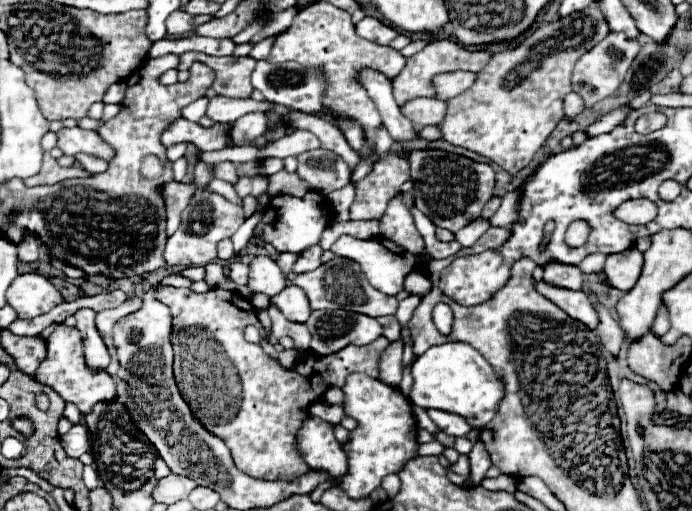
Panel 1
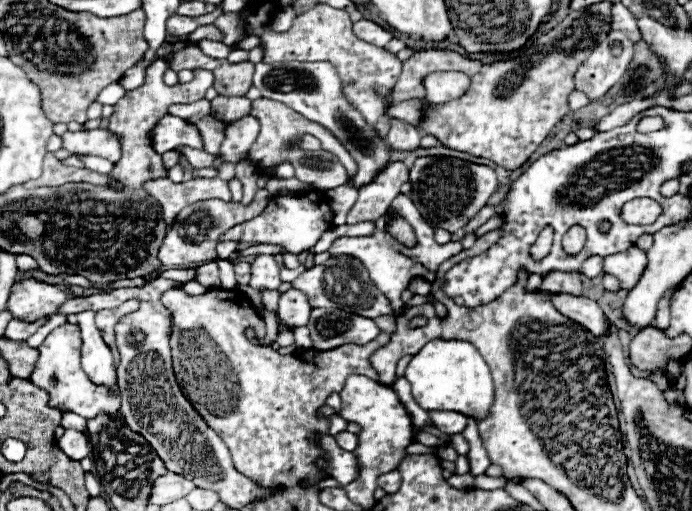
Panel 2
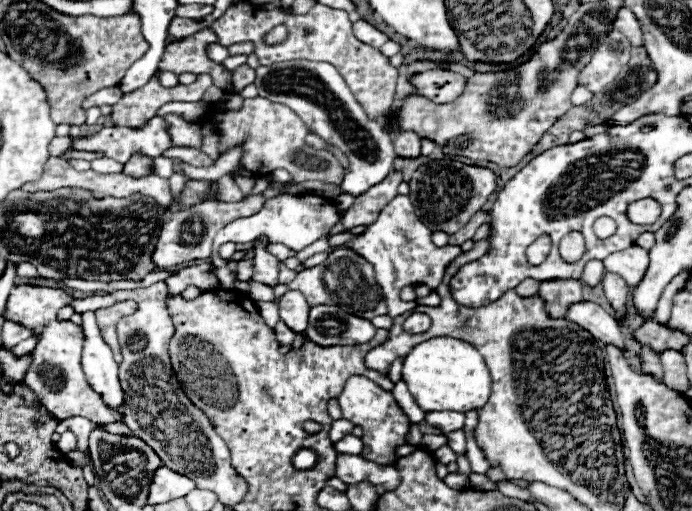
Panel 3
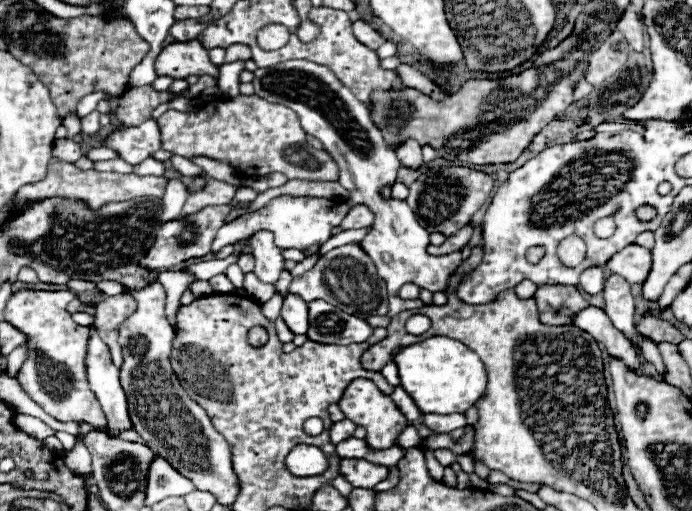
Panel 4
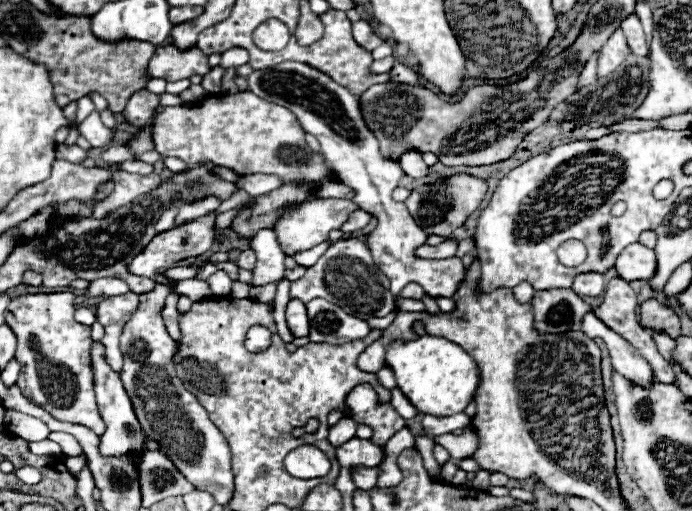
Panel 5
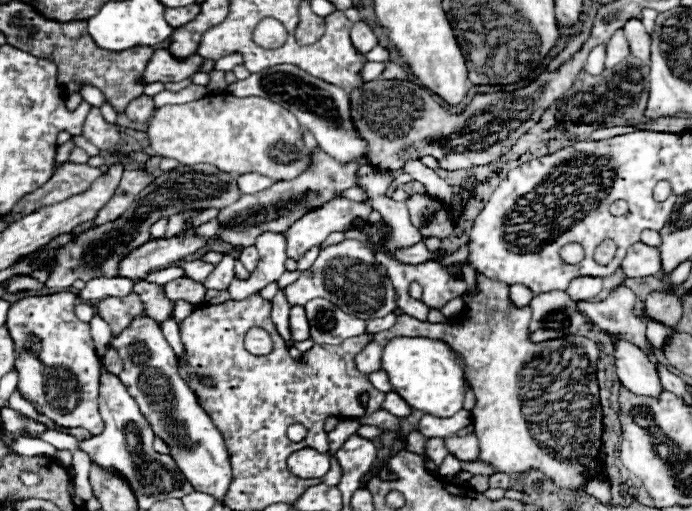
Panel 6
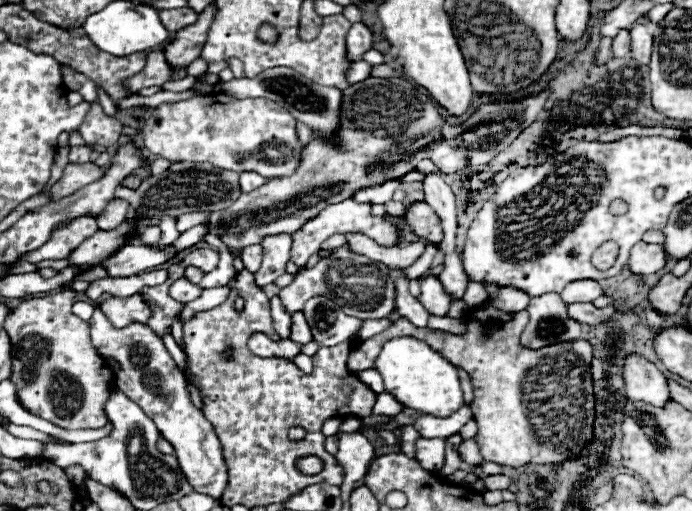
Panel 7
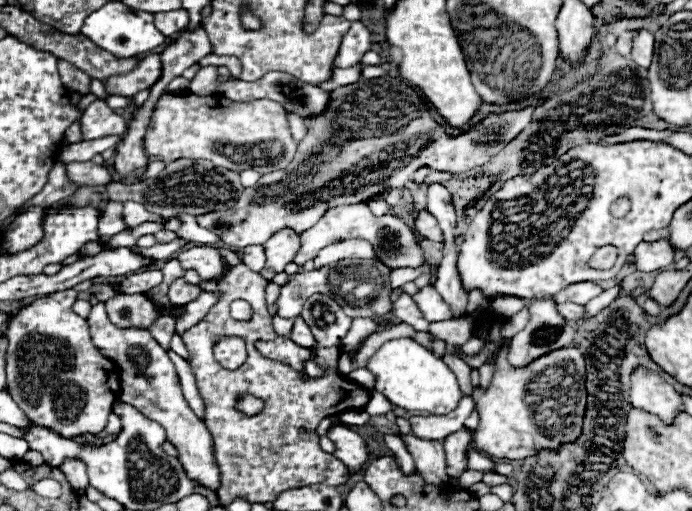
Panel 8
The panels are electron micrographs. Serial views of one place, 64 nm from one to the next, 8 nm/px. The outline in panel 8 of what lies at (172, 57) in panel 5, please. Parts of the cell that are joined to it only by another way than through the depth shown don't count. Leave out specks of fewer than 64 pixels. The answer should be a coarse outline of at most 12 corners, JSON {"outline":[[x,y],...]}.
{"outline":[[150,54],[124,76],[108,80],[106,92],[134,96],[162,74],[160,54]]}

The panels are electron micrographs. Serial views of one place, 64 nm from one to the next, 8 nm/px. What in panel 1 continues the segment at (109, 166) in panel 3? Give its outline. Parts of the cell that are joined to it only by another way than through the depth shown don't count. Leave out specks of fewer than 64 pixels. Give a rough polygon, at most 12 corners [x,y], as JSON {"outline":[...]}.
{"outline":[[84,153],[74,157],[88,172],[104,172],[106,162]]}

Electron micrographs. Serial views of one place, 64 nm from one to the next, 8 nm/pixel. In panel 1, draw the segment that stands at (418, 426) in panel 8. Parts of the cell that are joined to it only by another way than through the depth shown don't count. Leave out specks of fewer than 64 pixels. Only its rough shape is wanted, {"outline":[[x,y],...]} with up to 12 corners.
{"outline":[[428,408],[430,420],[448,436],[462,438],[472,426],[456,414]]}

